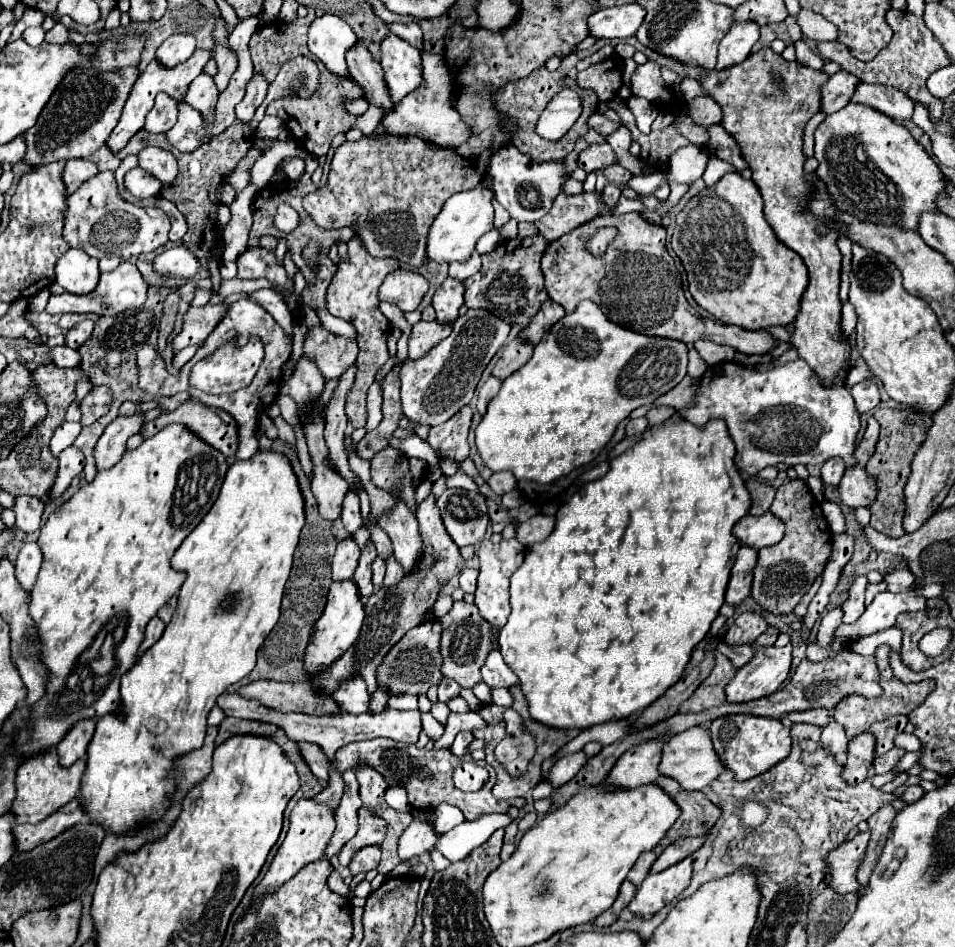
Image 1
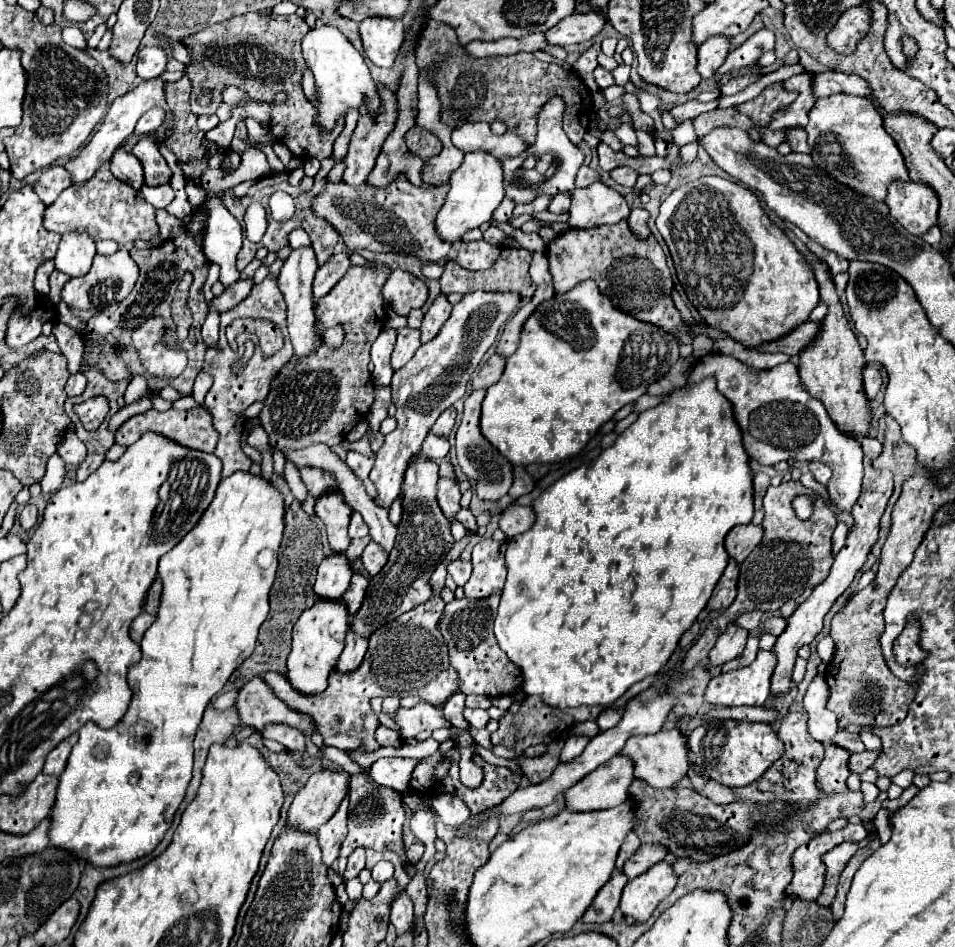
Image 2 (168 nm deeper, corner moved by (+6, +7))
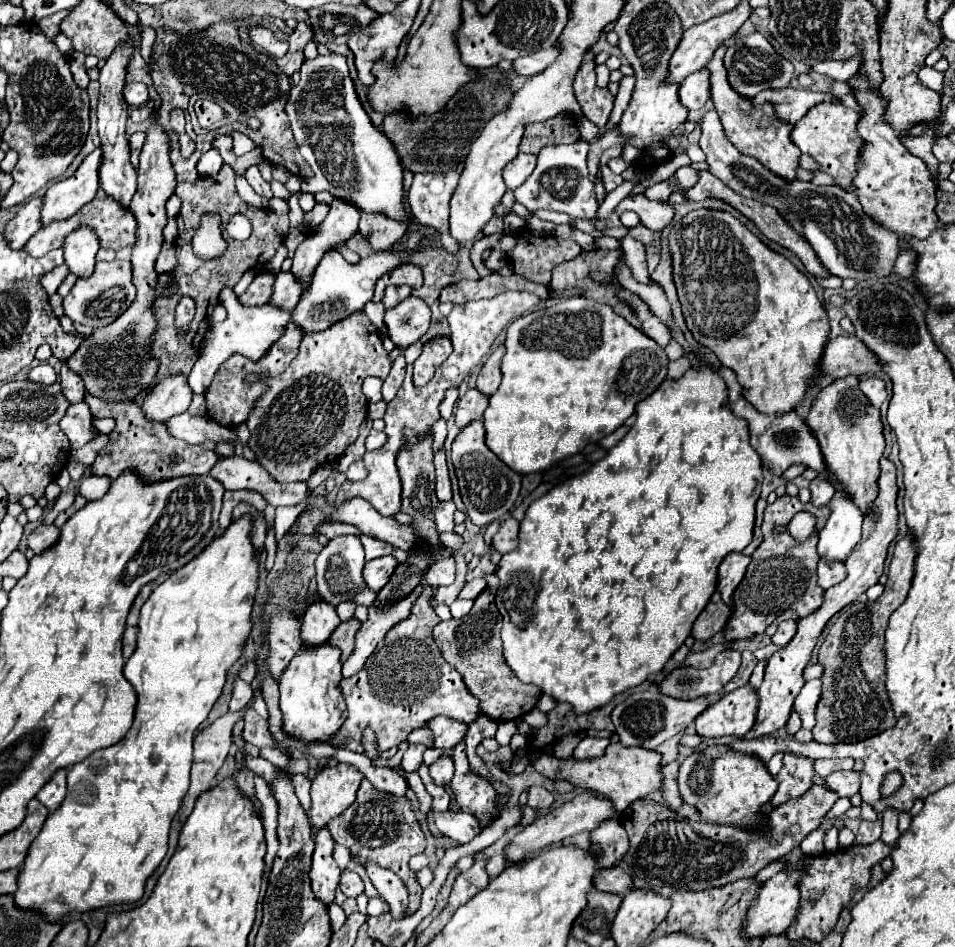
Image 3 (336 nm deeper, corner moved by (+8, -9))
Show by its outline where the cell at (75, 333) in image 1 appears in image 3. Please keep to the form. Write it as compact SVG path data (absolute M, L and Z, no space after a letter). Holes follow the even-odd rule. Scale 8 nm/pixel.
M62 360L62 366L60 366L60 386L68 402L74 404L84 398L84 382L76 372L70 372L70 368L66 368L66 360Z

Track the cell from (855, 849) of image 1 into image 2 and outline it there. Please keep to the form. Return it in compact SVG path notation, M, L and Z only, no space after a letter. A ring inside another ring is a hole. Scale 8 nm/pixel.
M846 824L836 832L822 832L810 842L802 844L792 854L792 882L786 886L784 894L800 898L804 902L814 902L824 886L824 852L832 850L840 842L860 842L868 836L862 824Z

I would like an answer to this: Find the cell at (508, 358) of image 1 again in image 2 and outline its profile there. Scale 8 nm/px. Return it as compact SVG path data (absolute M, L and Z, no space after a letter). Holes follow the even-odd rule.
M490 356L486 360L486 364L482 364L480 372L472 378L472 390L478 390L478 388L488 388L492 384L496 384L502 376L502 370L504 370L504 358L500 356Z

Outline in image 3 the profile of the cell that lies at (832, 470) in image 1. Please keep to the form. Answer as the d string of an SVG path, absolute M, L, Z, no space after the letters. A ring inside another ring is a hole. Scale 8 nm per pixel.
M816 476L810 482L810 492L812 492L812 504L814 506L826 506L828 500L832 498L832 494L834 494L834 488L832 488L832 484L826 478Z

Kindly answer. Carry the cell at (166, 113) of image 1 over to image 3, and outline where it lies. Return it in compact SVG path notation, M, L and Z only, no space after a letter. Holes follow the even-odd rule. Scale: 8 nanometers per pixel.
M136 132L130 136L130 150L132 150L132 166L138 166L138 154L142 150L142 144L146 140L146 132Z

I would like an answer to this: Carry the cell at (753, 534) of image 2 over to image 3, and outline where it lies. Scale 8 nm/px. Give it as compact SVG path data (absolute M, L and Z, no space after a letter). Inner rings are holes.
M730 552L718 568L718 590L722 592L724 602L730 606L732 606L732 592L740 584L748 564L750 564L750 556L742 552Z

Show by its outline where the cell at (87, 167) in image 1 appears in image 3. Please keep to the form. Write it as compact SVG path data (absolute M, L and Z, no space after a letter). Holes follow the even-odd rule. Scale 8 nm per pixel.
M36 196L28 200L18 214L6 224L4 236L12 244L12 248L22 248L30 236L34 236L42 228L40 220L40 208L42 208L42 196Z

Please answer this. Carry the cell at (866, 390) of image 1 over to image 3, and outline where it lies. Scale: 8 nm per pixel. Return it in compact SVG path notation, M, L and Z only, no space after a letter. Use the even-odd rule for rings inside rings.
M874 376L862 378L860 380L860 390L866 394L870 404L876 406L876 408L886 400L886 386L884 386L884 382L880 378L874 378Z

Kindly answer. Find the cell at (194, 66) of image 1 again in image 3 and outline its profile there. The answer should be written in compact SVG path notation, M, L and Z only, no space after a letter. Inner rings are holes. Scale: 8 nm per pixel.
M96 148L92 154L88 154L70 178L58 180L46 190L42 226L48 226L52 220L70 218L96 196L100 186L98 164L102 164L102 148Z

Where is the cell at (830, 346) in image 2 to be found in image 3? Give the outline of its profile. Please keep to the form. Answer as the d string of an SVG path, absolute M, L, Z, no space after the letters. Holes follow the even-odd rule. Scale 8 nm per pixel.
M846 376L834 380L830 386L816 394L816 400L808 412L806 424L820 442L830 476L844 484L854 504L866 512L878 494L876 480L880 474L880 458L884 452L884 436L878 408L868 404L868 398L858 388L858 376Z

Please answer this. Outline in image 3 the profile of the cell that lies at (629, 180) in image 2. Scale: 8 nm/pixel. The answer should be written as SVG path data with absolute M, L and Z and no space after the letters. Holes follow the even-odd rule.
M644 194L642 196L626 196L618 206L616 206L616 212L618 214L624 214L624 212L636 212L642 220L642 224L650 230L660 230L664 228L670 218L674 216L674 210L672 206L668 206L666 202L652 202L648 200Z

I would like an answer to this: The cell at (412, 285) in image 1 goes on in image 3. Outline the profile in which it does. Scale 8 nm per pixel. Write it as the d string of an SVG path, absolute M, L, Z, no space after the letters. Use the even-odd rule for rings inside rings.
M408 296L400 304L386 310L384 322L390 340L396 346L408 348L426 334L430 326L430 308L422 298Z

